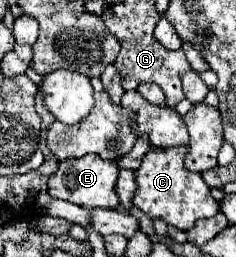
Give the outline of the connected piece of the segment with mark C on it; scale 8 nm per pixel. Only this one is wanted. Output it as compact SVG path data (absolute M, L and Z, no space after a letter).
M186 146L176 148L150 148L142 160L142 166L134 172L136 176L136 192L132 204L140 208L152 220L164 220L168 226L176 226L178 230L188 232L198 218L212 218L220 204L212 198L210 188L202 180L200 174L194 174L184 168Z

